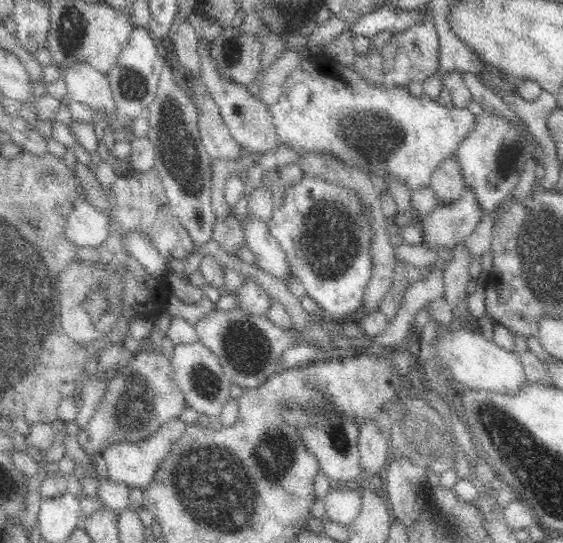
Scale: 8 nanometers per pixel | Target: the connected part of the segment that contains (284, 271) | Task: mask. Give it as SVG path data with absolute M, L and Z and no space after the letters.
M251 214L246 228L247 232L244 232L246 247L257 257L259 269L289 286L291 280L295 280L293 269L289 265L287 255L267 229L267 225Z

